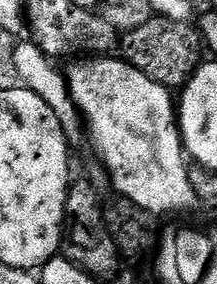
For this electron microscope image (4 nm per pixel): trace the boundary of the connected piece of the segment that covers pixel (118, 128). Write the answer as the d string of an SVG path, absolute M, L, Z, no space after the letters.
M120 57L77 58L67 64L66 78L74 105L84 116L90 147L96 150L95 158L108 172L111 190L157 217L180 215L198 207L188 176L190 163L180 140L178 107L169 88L158 85L158 81L150 81L146 73L134 69Z

